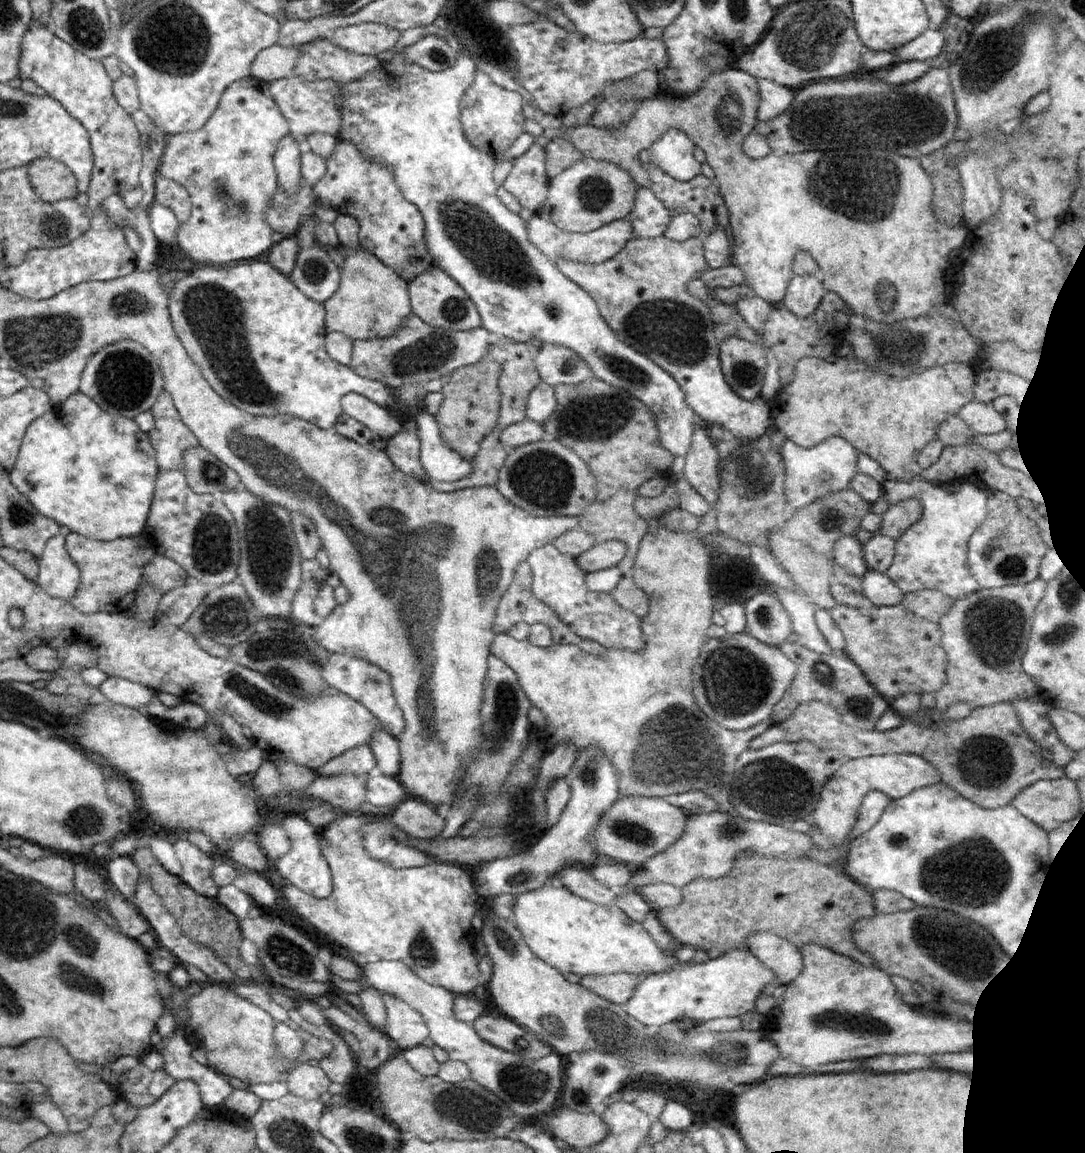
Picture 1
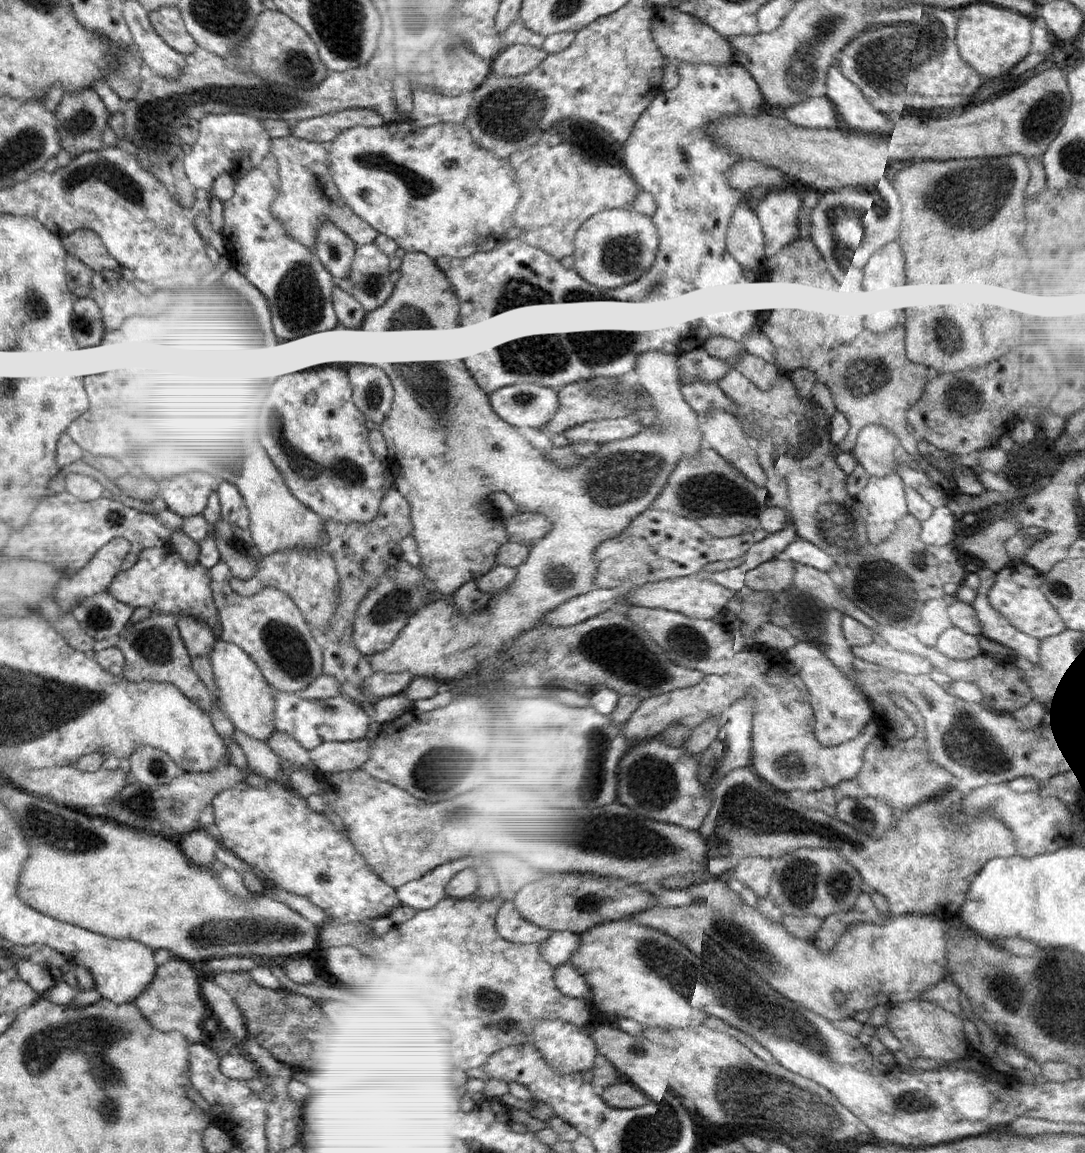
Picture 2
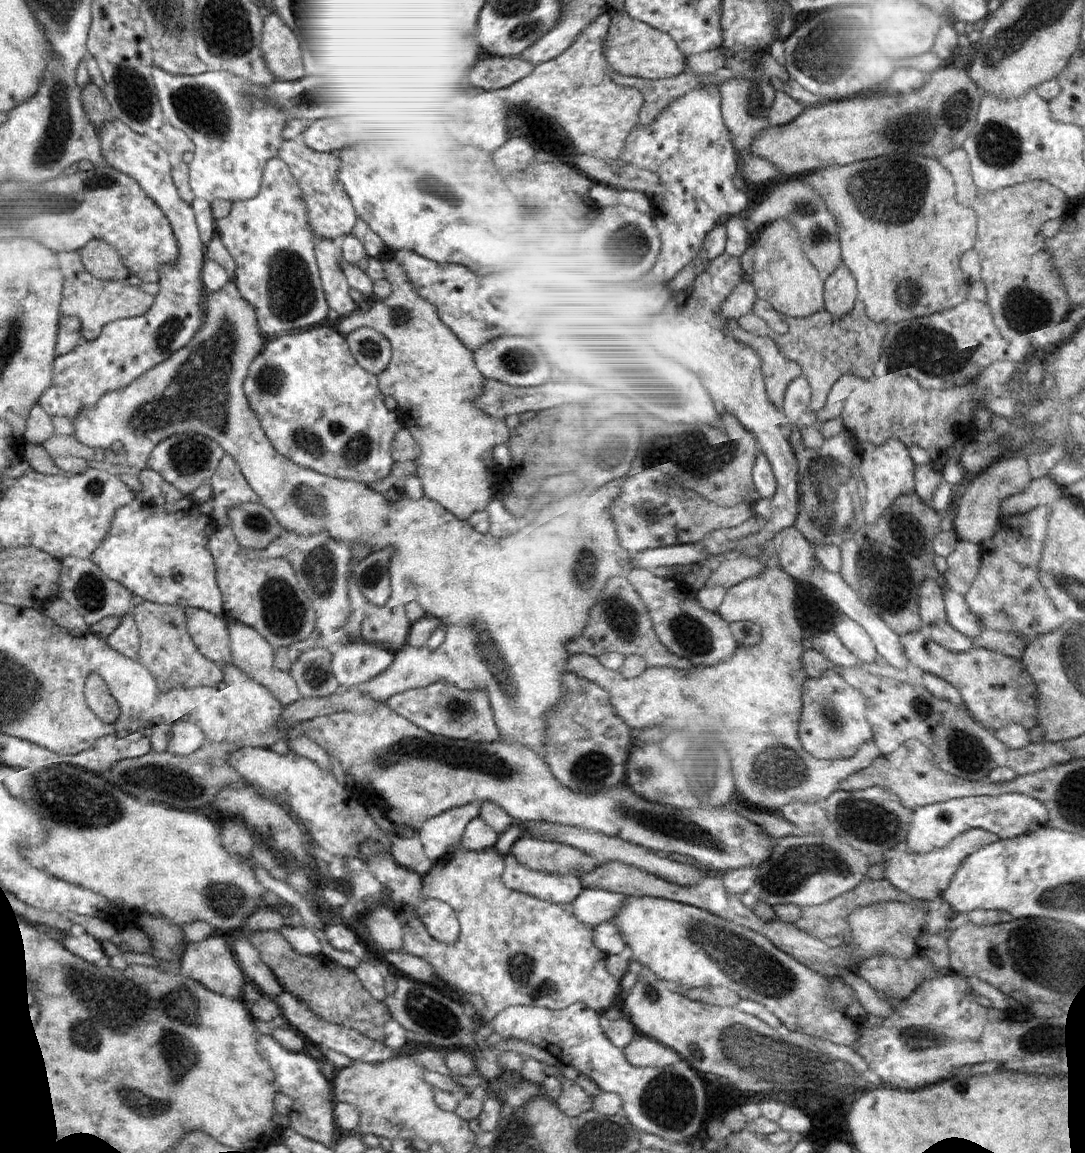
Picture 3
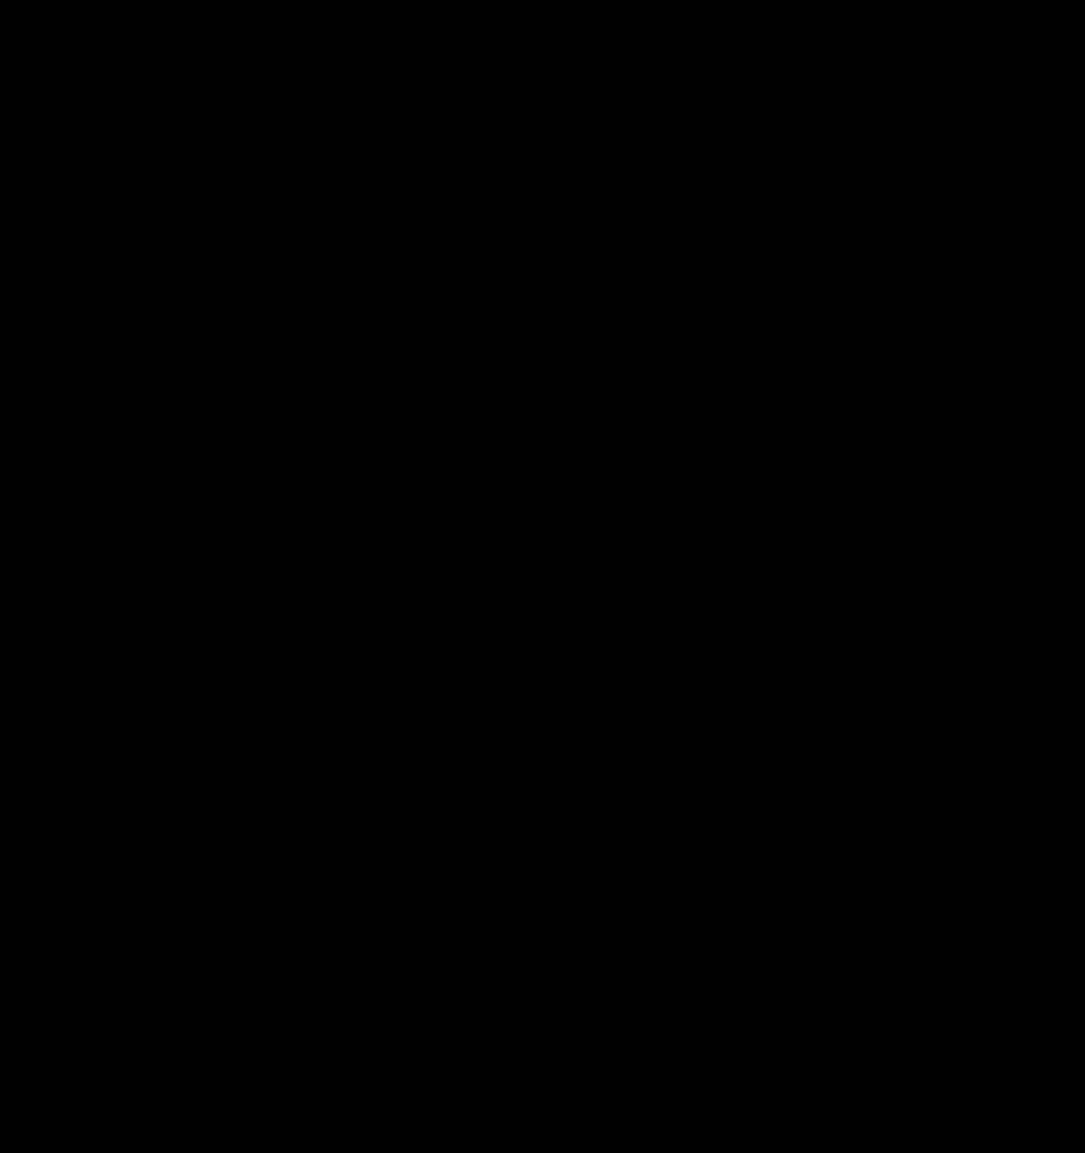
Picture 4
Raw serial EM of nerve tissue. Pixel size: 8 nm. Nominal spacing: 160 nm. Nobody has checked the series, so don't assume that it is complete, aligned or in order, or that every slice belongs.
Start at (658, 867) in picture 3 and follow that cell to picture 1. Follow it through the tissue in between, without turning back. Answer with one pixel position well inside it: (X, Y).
(579, 881)

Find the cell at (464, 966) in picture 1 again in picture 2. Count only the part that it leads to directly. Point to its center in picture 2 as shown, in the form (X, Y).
(493, 996)

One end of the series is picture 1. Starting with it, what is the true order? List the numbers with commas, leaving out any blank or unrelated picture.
1, 3, 2

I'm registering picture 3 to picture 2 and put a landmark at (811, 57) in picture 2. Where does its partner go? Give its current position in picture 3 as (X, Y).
(762, 57)

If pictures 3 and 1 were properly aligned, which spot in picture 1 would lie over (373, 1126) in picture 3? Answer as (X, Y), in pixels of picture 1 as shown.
(218, 1050)

